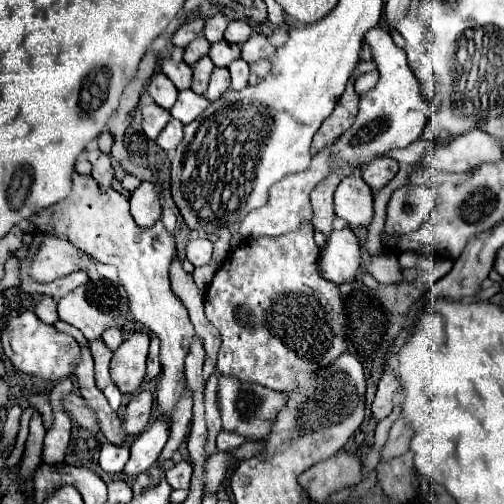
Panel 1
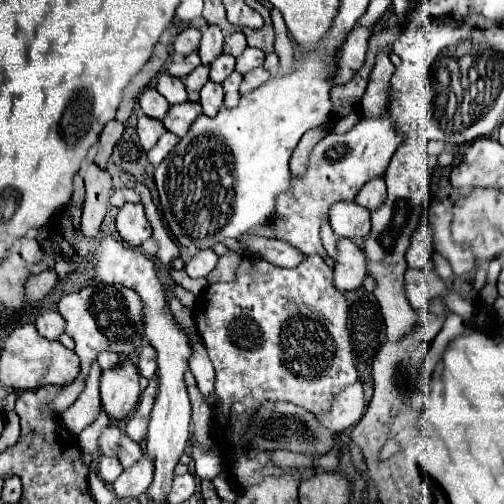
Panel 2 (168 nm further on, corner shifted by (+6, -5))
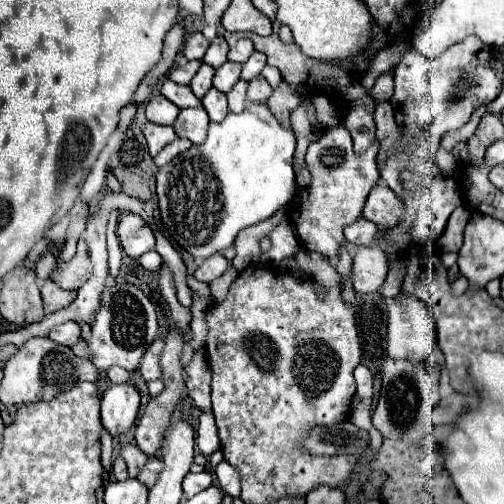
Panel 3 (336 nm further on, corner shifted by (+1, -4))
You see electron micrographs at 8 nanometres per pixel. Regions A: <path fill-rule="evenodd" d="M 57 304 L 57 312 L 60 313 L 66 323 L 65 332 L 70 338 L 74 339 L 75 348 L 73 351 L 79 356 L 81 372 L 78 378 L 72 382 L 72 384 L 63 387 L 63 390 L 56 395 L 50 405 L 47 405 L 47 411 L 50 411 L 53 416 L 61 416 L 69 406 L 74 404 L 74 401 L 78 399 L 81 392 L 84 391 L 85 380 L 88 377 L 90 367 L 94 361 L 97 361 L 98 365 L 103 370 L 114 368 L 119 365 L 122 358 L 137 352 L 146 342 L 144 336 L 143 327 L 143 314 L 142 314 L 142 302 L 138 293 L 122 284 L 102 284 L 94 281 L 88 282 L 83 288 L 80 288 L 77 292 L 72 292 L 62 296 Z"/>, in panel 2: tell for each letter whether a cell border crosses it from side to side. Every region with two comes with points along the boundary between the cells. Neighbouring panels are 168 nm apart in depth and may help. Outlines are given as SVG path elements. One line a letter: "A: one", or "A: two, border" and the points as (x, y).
A: two, border (122, 357), (111, 350), (103, 350), (96, 356), (97, 360)

